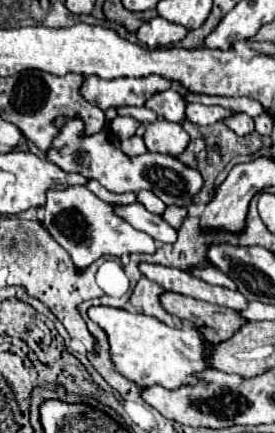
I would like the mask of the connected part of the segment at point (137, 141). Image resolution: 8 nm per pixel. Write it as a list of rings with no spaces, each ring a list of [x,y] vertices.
[[[132,136],[132,138],[124,140],[122,142],[122,150],[128,156],[140,156],[140,154],[148,152],[148,148],[146,148],[146,144],[144,144],[144,140],[140,136]]]

